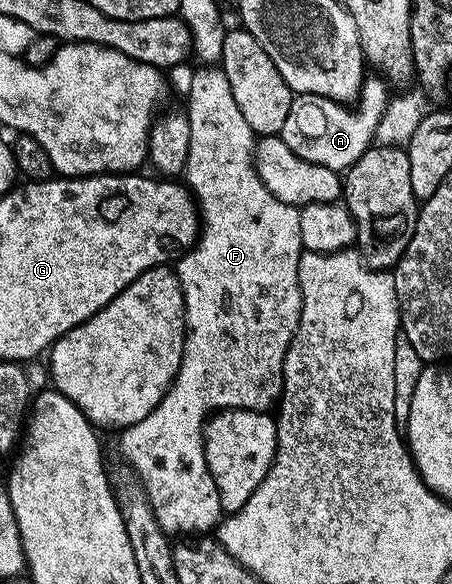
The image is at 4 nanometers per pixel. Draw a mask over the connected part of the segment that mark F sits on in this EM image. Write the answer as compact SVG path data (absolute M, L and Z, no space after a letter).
M203 67L191 81L191 146L189 147L189 163L185 174L185 185L191 190L201 210L201 236L195 248L183 254L177 261L179 282L185 295L185 307L187 308L187 350L183 356L183 366L177 375L177 379L171 385L171 390L165 395L163 402L155 408L153 415L141 419L133 428L126 430L123 437L123 457L135 468L134 476L141 482L143 490L147 493L148 500L157 517L157 523L163 528L164 533L187 533L183 535L207 535L210 531L218 530L225 514L222 509L221 496L218 494L217 483L214 482L210 473L209 463L206 462L206 439L204 430L214 415L223 410L244 409L266 413L274 410L283 400L283 368L289 347L297 335L297 327L301 323L303 314L303 292L301 291L301 279L299 268L304 255L304 247L301 243L301 215L299 209L289 203L281 203L255 170L255 147L257 135L245 123L245 115L241 115L241 107L237 107L237 99L233 99L233 87L229 87L229 79L219 67Z

